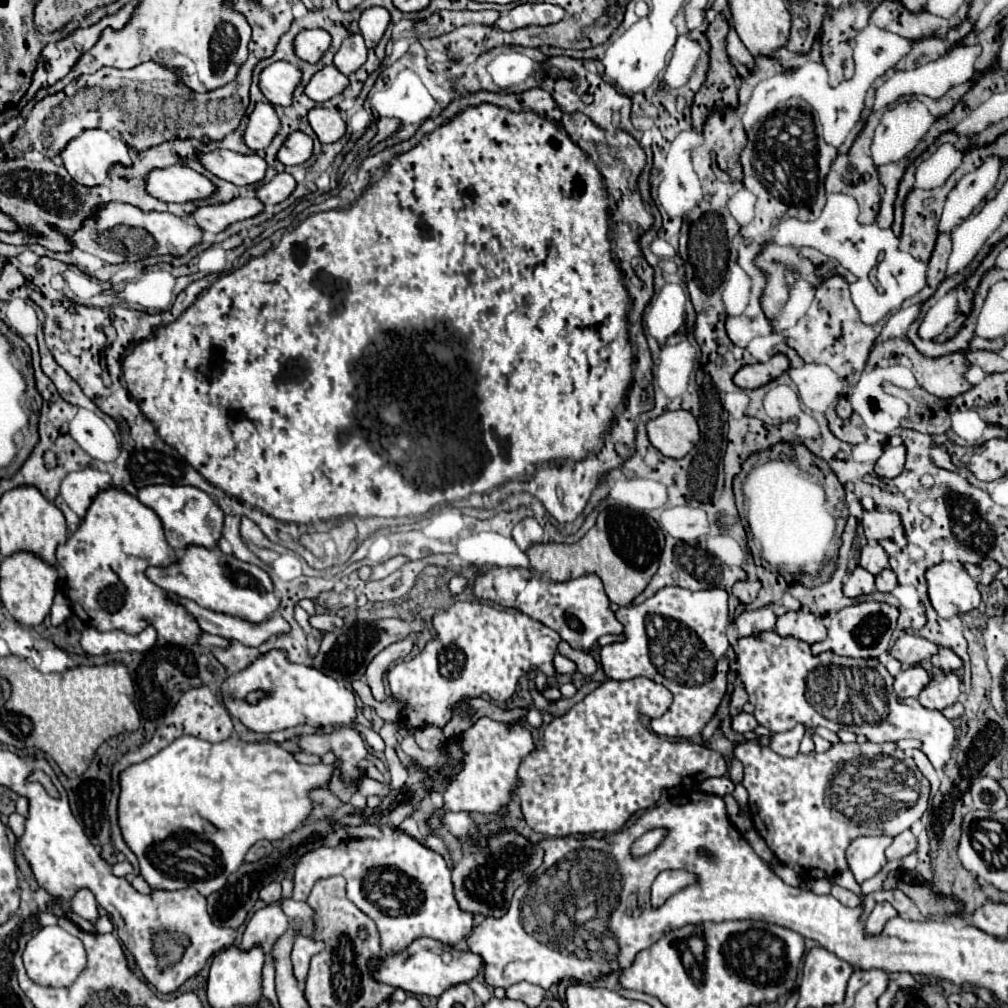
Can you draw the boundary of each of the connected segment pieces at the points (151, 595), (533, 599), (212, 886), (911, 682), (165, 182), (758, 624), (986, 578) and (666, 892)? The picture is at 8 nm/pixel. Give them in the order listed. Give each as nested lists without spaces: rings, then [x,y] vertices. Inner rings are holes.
[[[120,488],[102,490],[92,500],[86,516],[80,522],[80,528],[72,536],[68,536],[64,546],[58,546],[58,550],[56,550],[58,566],[62,568],[62,572],[66,576],[66,598],[70,600],[72,612],[86,626],[94,626],[102,632],[122,630],[128,634],[136,634],[146,624],[152,624],[156,628],[158,636],[162,636],[164,640],[180,644],[180,646],[188,646],[188,644],[196,644],[198,634],[202,634],[202,630],[198,628],[194,618],[190,618],[190,614],[186,614],[186,610],[182,610],[182,606],[178,606],[166,598],[166,590],[152,584],[144,574],[144,570],[148,566],[168,566],[176,558],[178,558],[178,554],[166,542],[162,522],[158,522],[158,516],[154,514],[154,510],[150,510],[136,496],[132,496]]]
[[[490,568],[486,572],[478,572],[472,586],[474,598],[492,600],[504,608],[516,608],[530,618],[546,624],[556,630],[562,640],[566,640],[576,650],[588,650],[600,636],[604,634],[622,634],[624,626],[618,622],[610,608],[610,600],[604,592],[604,584],[596,574],[584,574],[580,578],[568,582],[552,582],[544,580],[542,574],[524,568]],[[506,572],[506,586],[510,576],[510,596],[500,596],[496,590],[496,576]]]
[[[178,738],[174,740],[170,746],[166,746],[166,750],[160,750],[156,756],[140,762],[140,764],[132,764],[126,770],[120,772],[120,798],[118,798],[118,826],[122,832],[124,842],[128,844],[128,848],[136,854],[138,862],[140,862],[140,874],[144,876],[144,880],[150,884],[152,890],[164,890],[164,892],[174,892],[174,890],[186,890],[186,888],[196,888],[202,896],[210,896],[212,892],[220,890],[228,876],[238,870],[238,866],[244,862],[244,856],[248,852],[248,848],[252,844],[256,844],[258,840],[280,840],[282,836],[290,834],[292,830],[296,830],[298,826],[304,824],[304,820],[308,818],[310,810],[312,810],[312,802],[308,798],[308,790],[316,788],[316,786],[328,786],[328,778],[332,774],[334,766],[326,766],[326,764],[314,764],[314,766],[304,766],[300,762],[294,760],[292,752],[284,750],[282,746],[278,746],[276,742],[244,742],[240,738],[228,738],[226,742],[218,742],[218,744],[210,744],[206,740],[198,740],[198,738]]]
[[[920,664],[908,666],[908,668],[900,670],[900,674],[894,678],[894,690],[900,698],[918,696],[928,680],[930,680],[930,676]]]
[[[188,166],[152,168],[146,174],[146,192],[164,202],[188,202],[206,198],[214,192],[214,184]]]
[[[770,606],[758,608],[758,610],[746,610],[736,618],[736,626],[740,636],[756,634],[758,630],[774,630],[774,612]]]
[[[986,558],[986,560],[982,560],[980,562],[980,582],[982,584],[990,584],[990,580],[994,578],[994,574],[998,572],[998,562],[994,562],[994,560],[990,560],[990,558]]]
[[[666,870],[652,884],[652,902],[654,906],[662,906],[674,892],[694,882],[694,876],[684,870]]]

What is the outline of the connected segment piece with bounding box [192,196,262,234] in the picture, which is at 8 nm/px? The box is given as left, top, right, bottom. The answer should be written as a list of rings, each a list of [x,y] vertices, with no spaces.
[[[232,198],[230,202],[220,202],[220,204],[210,204],[210,206],[200,206],[192,212],[194,222],[200,230],[208,232],[222,232],[228,224],[256,216],[262,212],[262,202],[258,198]]]

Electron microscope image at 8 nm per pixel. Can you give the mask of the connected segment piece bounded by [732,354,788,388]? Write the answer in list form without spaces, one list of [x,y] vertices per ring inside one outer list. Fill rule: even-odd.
[[[774,354],[768,362],[756,362],[756,364],[746,364],[742,366],[732,382],[740,388],[758,388],[762,384],[768,384],[776,376],[788,370],[788,358],[784,354]]]

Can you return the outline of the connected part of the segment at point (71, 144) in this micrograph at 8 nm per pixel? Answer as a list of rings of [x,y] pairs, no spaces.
[[[88,128],[88,130],[82,130],[80,136],[68,140],[68,144],[60,150],[60,158],[64,162],[64,168],[68,170],[68,174],[78,182],[78,184],[84,184],[84,186],[96,186],[96,184],[102,184],[108,176],[108,168],[116,162],[122,162],[126,166],[130,166],[132,158],[130,158],[130,152],[128,152],[128,146],[112,136],[110,132],[106,130],[100,130],[100,128]]]

